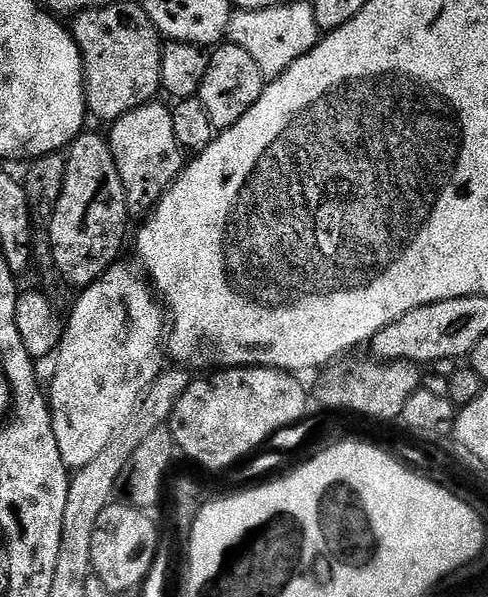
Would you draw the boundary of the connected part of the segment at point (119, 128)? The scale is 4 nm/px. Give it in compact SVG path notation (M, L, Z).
M157 104L141 105L118 117L112 122L110 129L113 130L107 133L117 170L123 179L125 199L133 207L152 206L181 176L181 170L187 161L187 157L181 154L183 146L175 135L174 110Z

